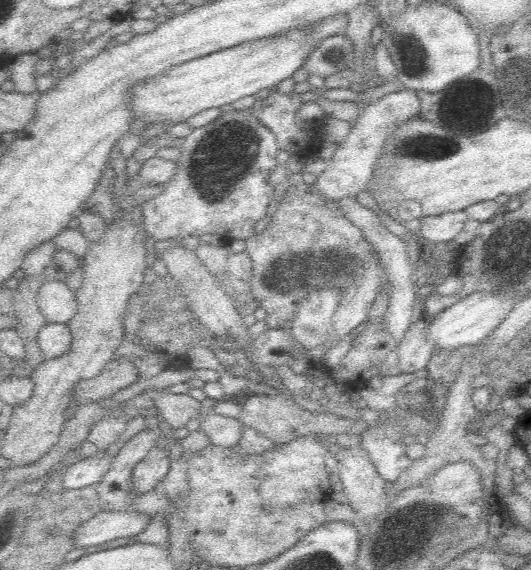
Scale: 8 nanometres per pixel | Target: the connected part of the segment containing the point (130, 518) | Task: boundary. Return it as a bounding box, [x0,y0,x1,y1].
[73,511,147,547]

